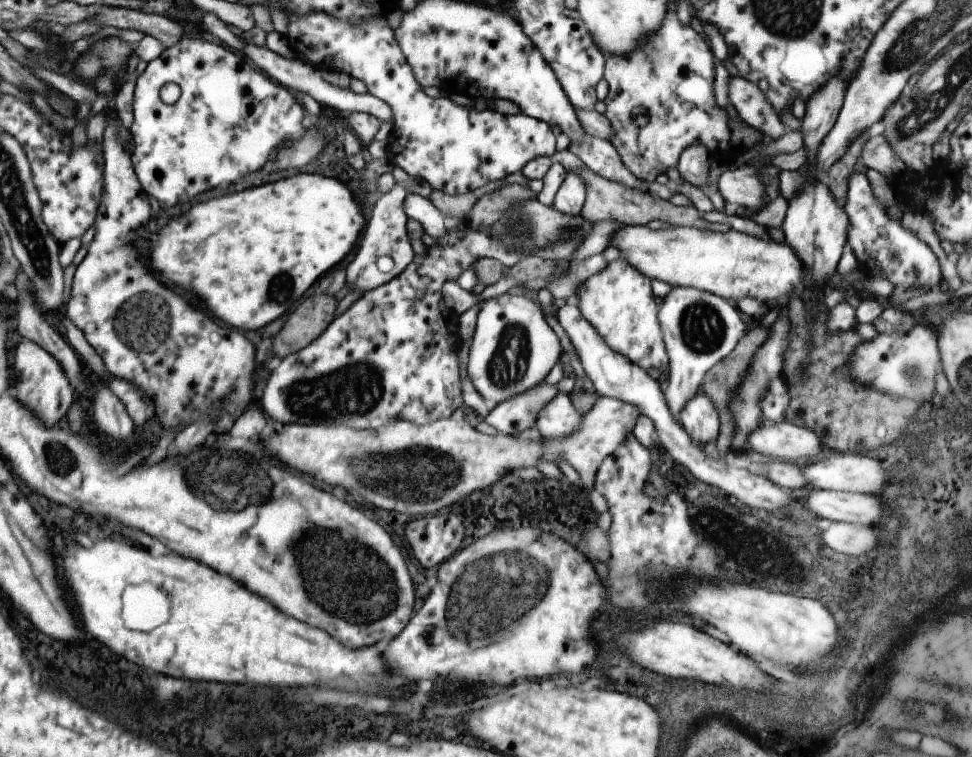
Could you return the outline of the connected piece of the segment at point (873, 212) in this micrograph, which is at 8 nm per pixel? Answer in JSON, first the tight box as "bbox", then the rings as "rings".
{"bbox":[842,172,944,291],"rings":[[[853,172],[849,176],[842,208],[849,222],[847,243],[852,247],[859,268],[887,279],[895,291],[905,290],[910,286],[931,288],[936,284],[944,289],[940,267],[933,252],[925,242],[917,239],[915,232],[902,228],[899,219],[893,219],[886,208],[878,205],[865,175]]]}

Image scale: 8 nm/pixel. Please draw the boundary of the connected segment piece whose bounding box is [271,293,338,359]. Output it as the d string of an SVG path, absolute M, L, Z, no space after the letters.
M329 294L307 296L287 315L283 328L271 340L274 356L282 359L288 352L297 351L317 338L332 321L337 303Z

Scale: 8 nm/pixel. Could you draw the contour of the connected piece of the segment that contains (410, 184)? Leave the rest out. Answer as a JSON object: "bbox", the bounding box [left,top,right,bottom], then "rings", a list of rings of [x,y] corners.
{"bbox":[345,177,432,293],"rings":[[[409,177],[405,184],[394,184],[389,192],[379,194],[378,199],[371,207],[371,216],[369,216],[369,220],[366,221],[360,234],[355,256],[347,264],[347,270],[345,270],[345,285],[348,285],[348,292],[364,293],[389,282],[407,268],[409,262],[413,260],[414,254],[411,251],[406,230],[407,216],[402,208],[403,198],[409,193],[417,193],[425,197],[431,191],[432,188],[426,182]]]}

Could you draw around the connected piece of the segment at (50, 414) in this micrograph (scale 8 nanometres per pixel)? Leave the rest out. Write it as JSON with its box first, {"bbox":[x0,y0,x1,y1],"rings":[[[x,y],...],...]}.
{"bbox":[13,339,73,426],"rings":[[[24,339],[17,345],[13,356],[13,374],[17,378],[15,398],[21,398],[19,402],[33,410],[45,422],[45,426],[55,424],[67,412],[73,400],[73,390],[67,382],[65,371],[57,364],[57,359],[37,346],[37,343]]]}

